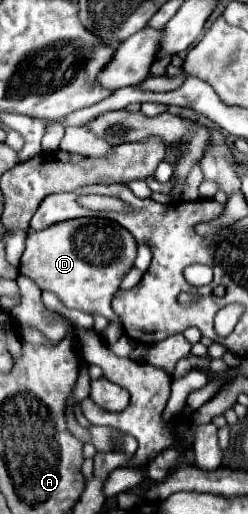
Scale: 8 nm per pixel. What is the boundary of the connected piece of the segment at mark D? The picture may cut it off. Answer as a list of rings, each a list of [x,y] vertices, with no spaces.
[[[73,218],[45,230],[27,230],[19,274],[33,280],[41,290],[53,292],[67,308],[99,314],[109,322],[121,324],[121,318],[111,308],[111,298],[119,290],[123,276],[133,268],[135,258],[137,242],[117,222],[107,218]]]

